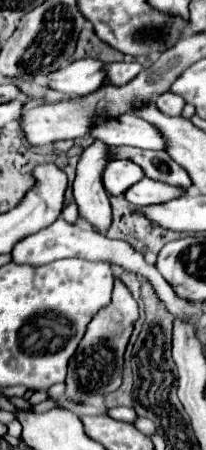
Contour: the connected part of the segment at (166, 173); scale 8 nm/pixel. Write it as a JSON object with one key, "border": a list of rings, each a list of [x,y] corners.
{"border":[[[110,147],[108,149],[112,159],[130,159],[132,163],[140,165],[144,169],[144,175],[148,179],[164,181],[168,185],[180,187],[180,189],[190,189],[190,177],[180,165],[176,165],[166,151],[146,151],[146,149],[136,149],[136,147]]]}

